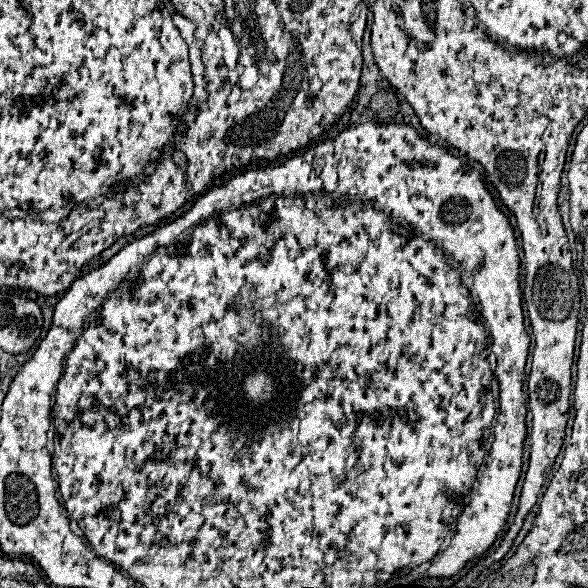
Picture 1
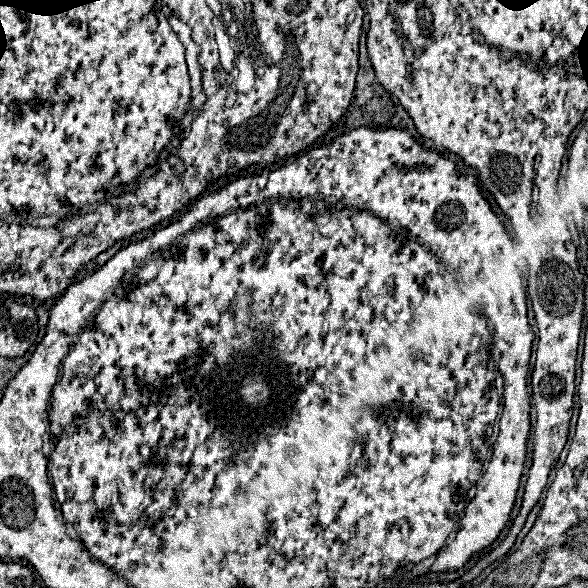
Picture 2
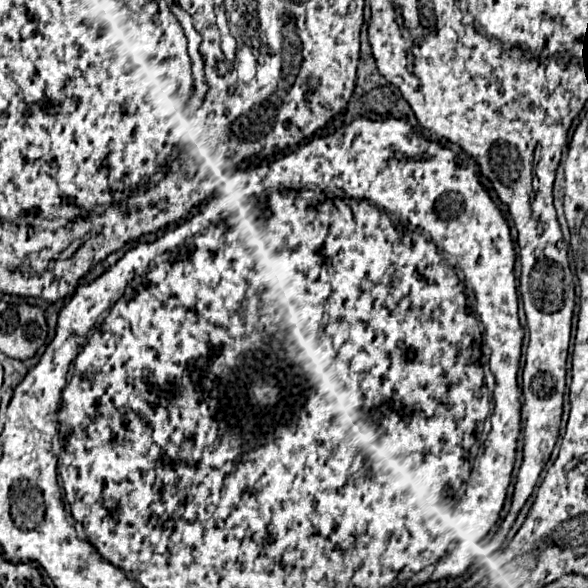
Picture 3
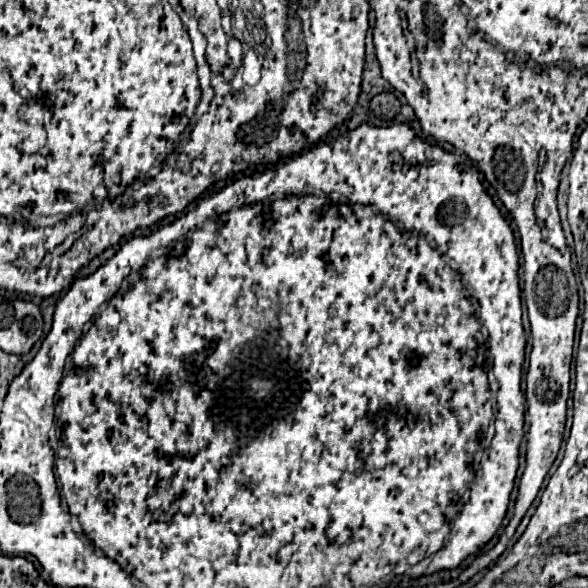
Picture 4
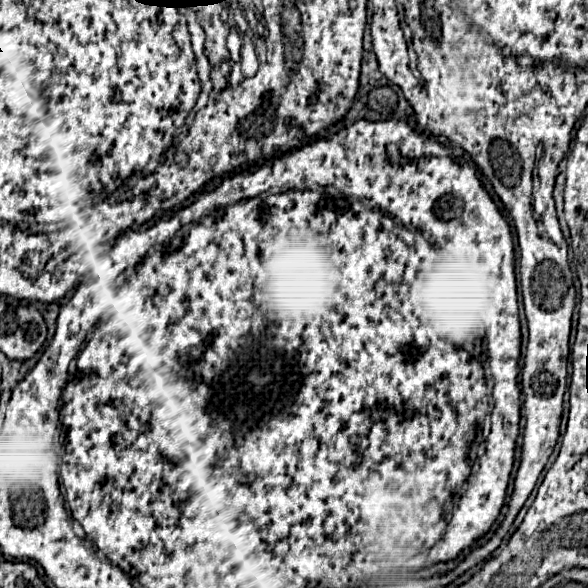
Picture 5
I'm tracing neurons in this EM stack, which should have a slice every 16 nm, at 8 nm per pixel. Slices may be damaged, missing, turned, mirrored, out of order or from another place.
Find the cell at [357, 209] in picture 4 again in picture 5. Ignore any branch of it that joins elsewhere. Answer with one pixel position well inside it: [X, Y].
[295, 490]

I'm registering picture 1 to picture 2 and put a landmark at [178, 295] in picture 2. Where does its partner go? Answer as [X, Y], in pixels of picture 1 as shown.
[183, 291]

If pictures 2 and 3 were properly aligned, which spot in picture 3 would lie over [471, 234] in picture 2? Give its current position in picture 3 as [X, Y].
[472, 224]

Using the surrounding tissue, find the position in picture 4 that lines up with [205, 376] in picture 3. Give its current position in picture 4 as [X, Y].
[201, 370]

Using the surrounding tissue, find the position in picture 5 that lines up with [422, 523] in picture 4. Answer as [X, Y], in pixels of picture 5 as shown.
[419, 517]

